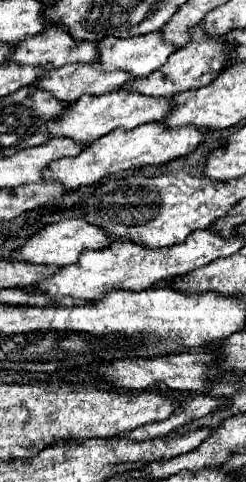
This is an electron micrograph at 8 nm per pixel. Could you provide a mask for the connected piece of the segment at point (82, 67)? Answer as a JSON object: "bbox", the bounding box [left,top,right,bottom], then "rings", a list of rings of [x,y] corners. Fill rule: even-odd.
{"bbox":[32,63,132,103],"rings":[[[76,63],[64,65],[50,73],[44,73],[40,81],[32,87],[52,93],[64,103],[74,103],[80,95],[102,95],[118,89],[132,75],[124,71],[100,71],[94,63]]]}

